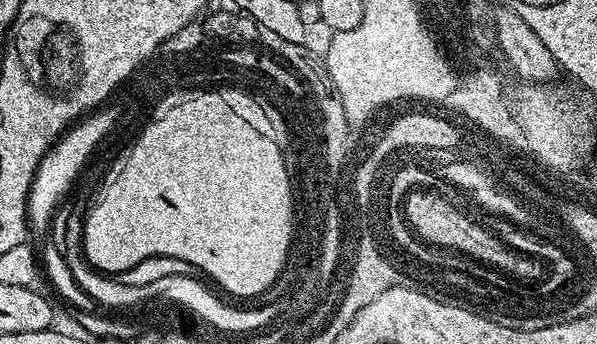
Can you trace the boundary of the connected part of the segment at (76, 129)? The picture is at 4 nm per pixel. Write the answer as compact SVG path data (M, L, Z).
M102 106L89 114L86 114L79 122L73 124L62 136L60 136L41 158L40 165L37 166L36 175L32 179L31 189L28 193L28 205L26 207L26 222L28 228L33 232L45 232L50 228L57 208L62 203L63 196L67 190L67 185L71 177L75 175L77 167L81 165L83 157L91 149L91 145L107 131L107 127L113 123L115 111L107 110Z

